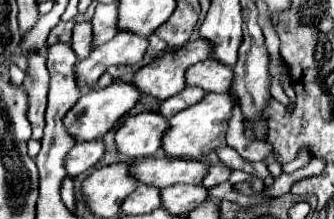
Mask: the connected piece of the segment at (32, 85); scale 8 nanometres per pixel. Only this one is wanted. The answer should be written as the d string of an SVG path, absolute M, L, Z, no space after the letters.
M43 53L29 55L29 75L23 81L23 89L29 93L27 119L31 121L33 127L33 139L43 137L47 87L49 87L49 73L45 69L45 55Z

